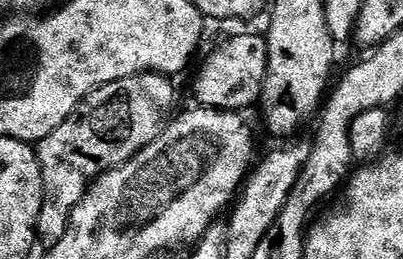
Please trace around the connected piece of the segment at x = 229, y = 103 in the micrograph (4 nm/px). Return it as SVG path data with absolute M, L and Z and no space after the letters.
M264 35L233 36L226 44L221 44L205 62L201 70L201 77L197 80L196 103L202 108L214 108L220 112L244 113L245 108L256 105L261 98L264 80L268 76L268 42Z

